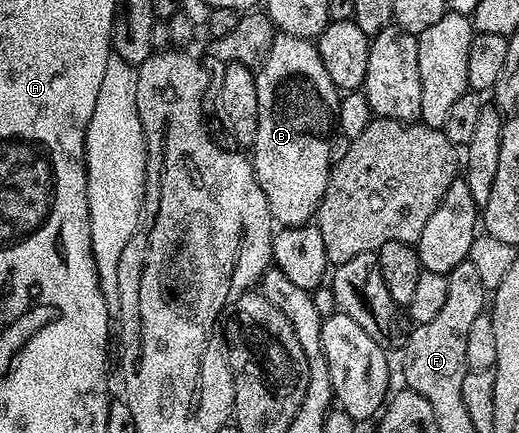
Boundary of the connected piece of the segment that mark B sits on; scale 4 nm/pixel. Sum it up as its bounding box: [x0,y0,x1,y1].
[251,33,339,227]

